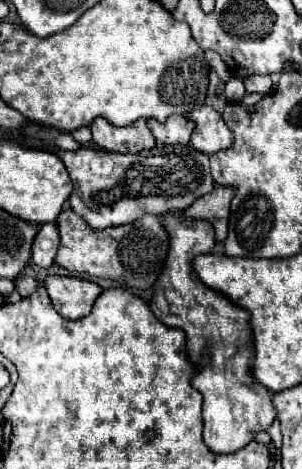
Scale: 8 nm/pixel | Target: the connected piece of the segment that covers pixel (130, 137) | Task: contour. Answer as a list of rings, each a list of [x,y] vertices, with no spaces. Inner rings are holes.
[[[96,118],[92,122],[92,138],[94,142],[110,152],[120,154],[138,154],[142,150],[150,150],[154,146],[154,136],[150,128],[146,126],[146,120],[140,118],[124,128],[116,128],[114,124],[108,124],[104,118]]]

